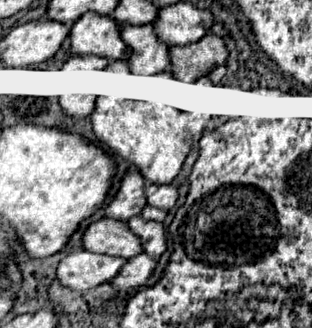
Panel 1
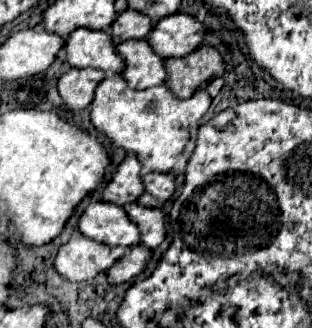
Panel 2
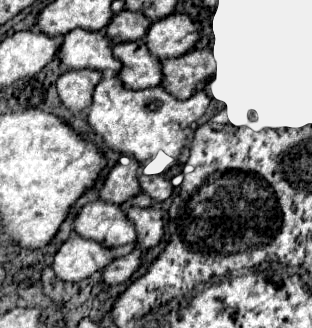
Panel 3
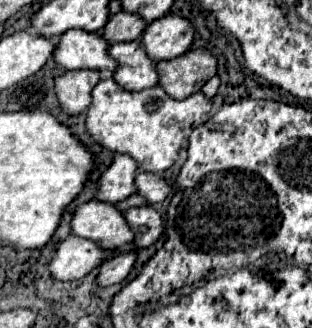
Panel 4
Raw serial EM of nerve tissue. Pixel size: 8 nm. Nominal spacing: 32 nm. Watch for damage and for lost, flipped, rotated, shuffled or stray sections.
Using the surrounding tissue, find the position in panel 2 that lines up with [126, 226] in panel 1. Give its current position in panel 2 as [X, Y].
[127, 212]

